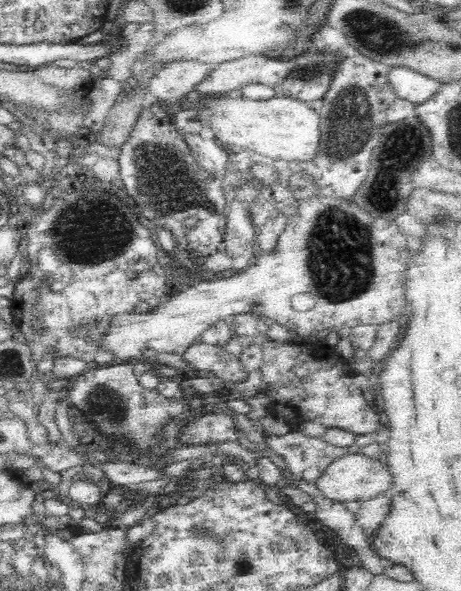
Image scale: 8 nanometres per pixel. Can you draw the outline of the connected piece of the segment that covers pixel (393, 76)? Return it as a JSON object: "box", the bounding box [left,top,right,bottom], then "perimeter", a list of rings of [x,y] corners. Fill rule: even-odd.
{"box":[386,67,441,104],"perimeter":[[[406,67],[388,69],[386,79],[392,86],[396,98],[407,99],[413,104],[426,101],[432,94],[436,93],[441,84],[437,79],[432,79]]]}

